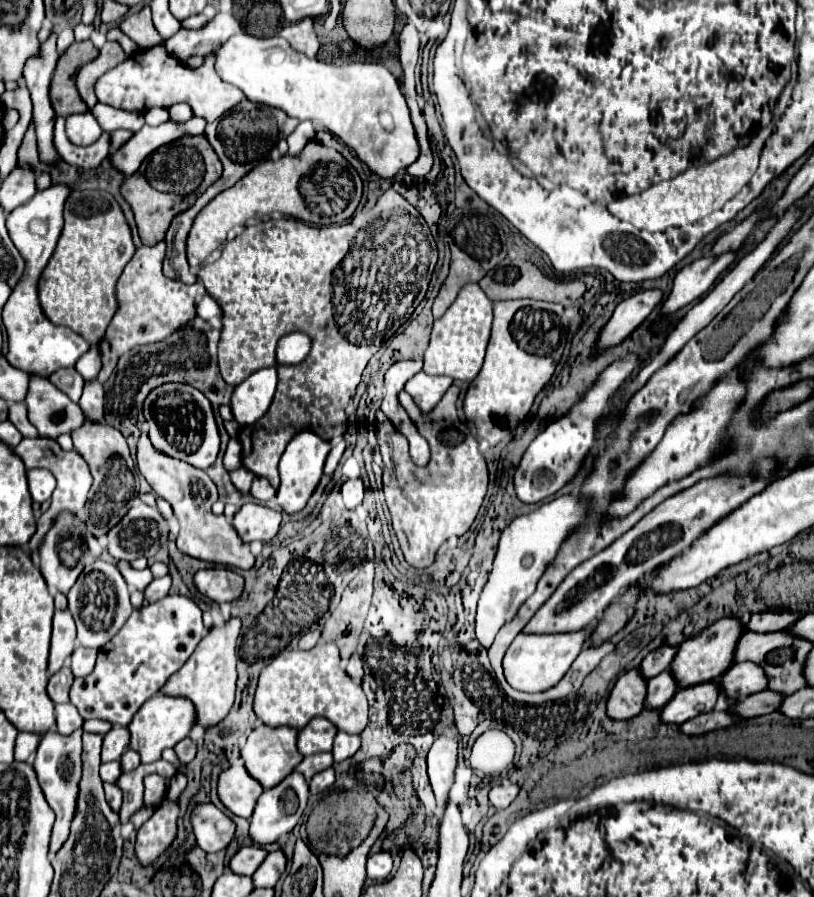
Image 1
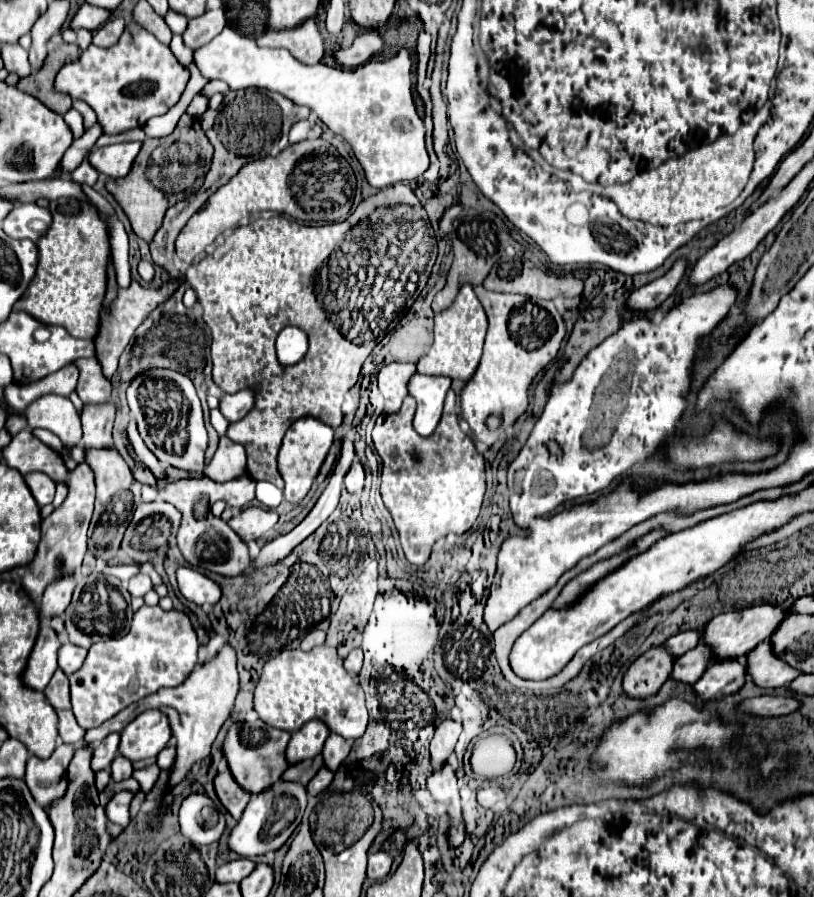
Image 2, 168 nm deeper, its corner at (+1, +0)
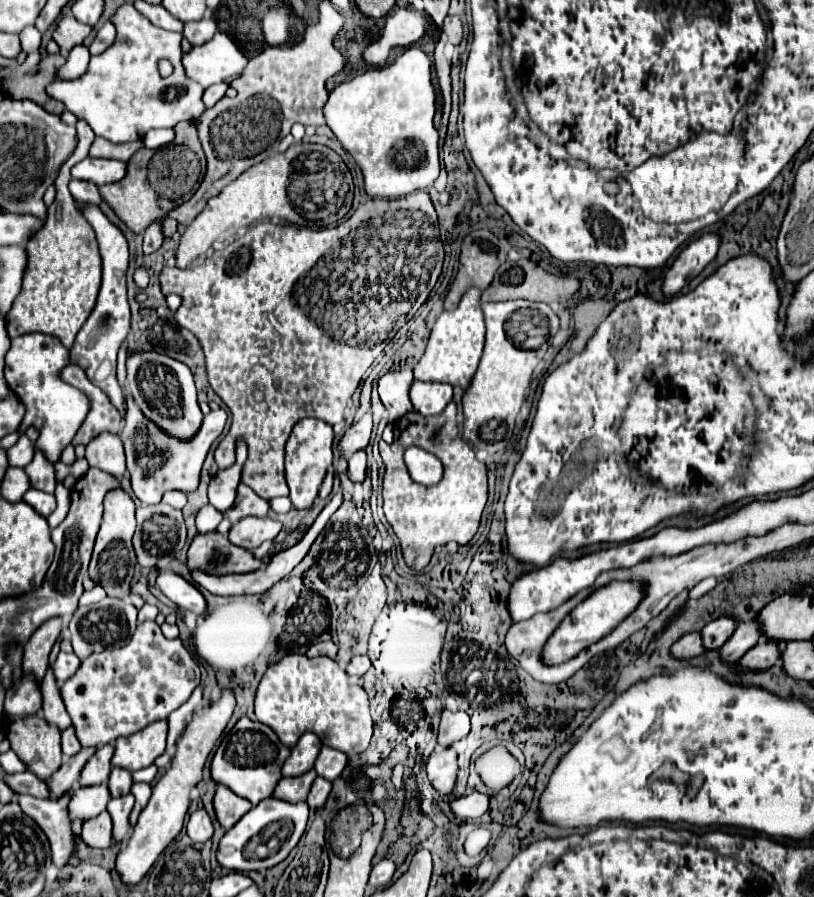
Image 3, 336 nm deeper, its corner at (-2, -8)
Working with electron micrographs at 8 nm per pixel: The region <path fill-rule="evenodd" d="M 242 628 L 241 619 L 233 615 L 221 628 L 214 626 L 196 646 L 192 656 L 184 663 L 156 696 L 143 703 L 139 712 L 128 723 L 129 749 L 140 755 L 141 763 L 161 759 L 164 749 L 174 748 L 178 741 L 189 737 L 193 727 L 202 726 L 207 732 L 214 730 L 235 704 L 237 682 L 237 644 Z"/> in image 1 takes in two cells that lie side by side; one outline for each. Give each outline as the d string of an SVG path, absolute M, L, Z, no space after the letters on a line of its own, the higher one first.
M233 615L221 628L214 626L196 646L192 656L160 689L167 697L188 698L196 712L195 727L202 726L207 732L214 730L235 704L237 682L237 644L242 628L241 619Z
M159 692L143 703L139 712L128 723L130 733L129 749L140 755L141 763L147 764L161 759L164 749L174 748L178 741L189 737L190 730L195 727L196 712L188 698L167 697Z

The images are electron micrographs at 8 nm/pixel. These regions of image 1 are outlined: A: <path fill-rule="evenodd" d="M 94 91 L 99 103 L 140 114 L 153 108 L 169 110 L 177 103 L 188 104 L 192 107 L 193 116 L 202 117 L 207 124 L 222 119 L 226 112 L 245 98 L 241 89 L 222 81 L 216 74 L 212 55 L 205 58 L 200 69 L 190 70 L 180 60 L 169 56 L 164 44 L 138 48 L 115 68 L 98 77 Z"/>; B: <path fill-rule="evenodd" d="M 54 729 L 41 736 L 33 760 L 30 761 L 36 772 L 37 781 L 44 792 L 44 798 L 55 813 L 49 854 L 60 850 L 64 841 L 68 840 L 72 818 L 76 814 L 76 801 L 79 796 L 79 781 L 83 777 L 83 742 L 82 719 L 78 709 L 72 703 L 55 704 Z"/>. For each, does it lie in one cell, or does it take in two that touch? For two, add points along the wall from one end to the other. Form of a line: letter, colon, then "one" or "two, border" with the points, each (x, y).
A: one
B: two, border (54, 728), (57, 732), (65, 735), (76, 729), (81, 730)

